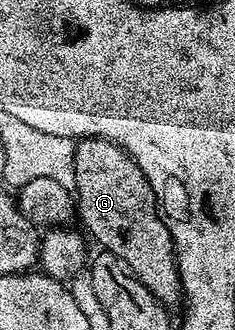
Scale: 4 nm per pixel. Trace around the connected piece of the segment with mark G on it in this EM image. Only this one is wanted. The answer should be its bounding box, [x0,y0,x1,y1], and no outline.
[73,139,185,305]

